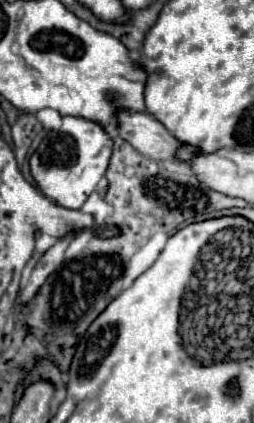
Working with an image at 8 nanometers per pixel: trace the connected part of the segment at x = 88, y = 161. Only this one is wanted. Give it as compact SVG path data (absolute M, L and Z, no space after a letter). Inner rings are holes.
M65 116L61 128L51 130L37 148L37 152L31 156L31 174L37 182L37 188L45 196L53 198L63 208L77 210L103 180L109 166L111 150L113 140L101 124L87 118Z

